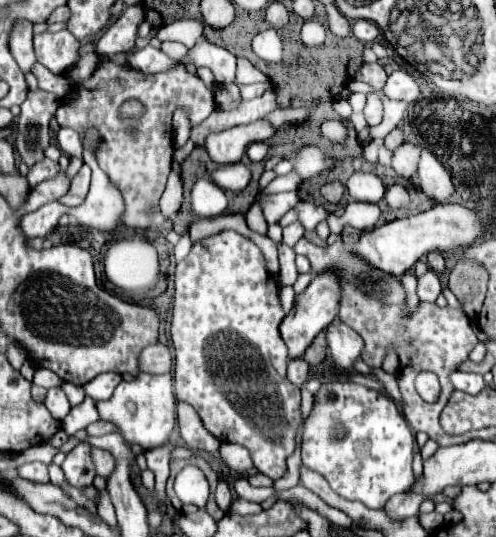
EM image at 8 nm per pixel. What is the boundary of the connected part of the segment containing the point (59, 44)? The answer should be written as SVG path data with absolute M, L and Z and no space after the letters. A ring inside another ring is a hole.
M69 31L35 35L33 45L37 61L55 75L63 75L79 61L81 43Z

